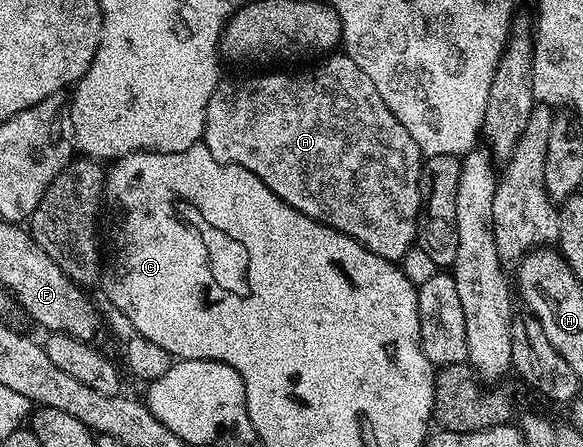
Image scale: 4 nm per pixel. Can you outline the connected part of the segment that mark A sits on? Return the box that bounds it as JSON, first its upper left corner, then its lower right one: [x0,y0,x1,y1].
[202,55,423,263]

